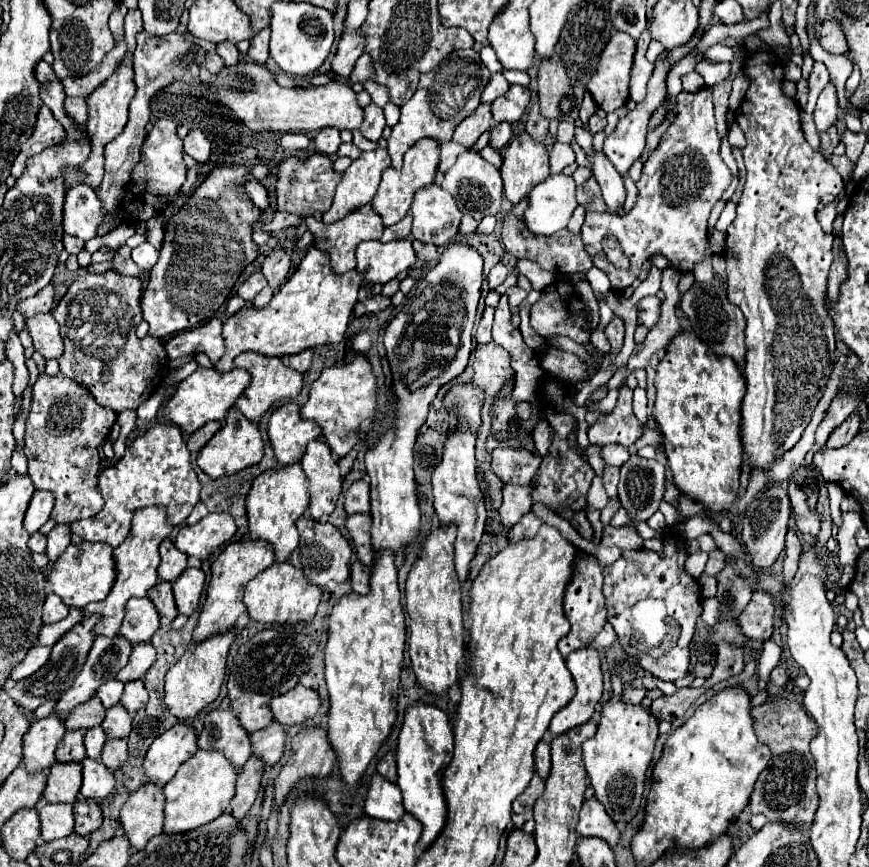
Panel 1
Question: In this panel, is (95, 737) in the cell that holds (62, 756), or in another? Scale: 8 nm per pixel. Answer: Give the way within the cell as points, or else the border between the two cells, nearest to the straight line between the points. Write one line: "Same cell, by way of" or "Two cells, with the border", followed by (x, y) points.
Two cells, with the border (86, 731), (84, 743), (87, 757)

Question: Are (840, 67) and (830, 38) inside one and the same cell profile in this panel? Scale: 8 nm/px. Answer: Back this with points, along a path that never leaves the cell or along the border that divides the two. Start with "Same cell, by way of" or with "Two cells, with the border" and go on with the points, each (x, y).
Two cells, with the border (818, 25), (818, 39), (820, 40), (821, 46), (827, 52), (831, 52), (831, 54), (844, 55)

